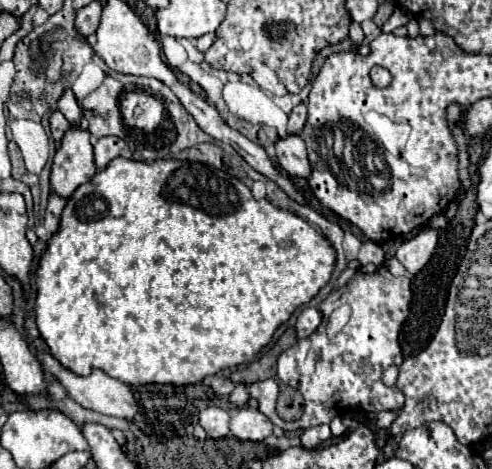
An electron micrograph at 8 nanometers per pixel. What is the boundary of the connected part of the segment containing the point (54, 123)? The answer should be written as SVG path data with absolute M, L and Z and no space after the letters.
M55 109L55 111L51 113L49 123L51 123L51 135L53 135L53 139L59 143L61 137L63 137L63 133L69 129L69 121L65 119L65 115L63 115L59 109Z

